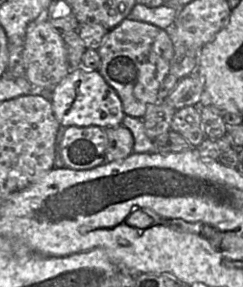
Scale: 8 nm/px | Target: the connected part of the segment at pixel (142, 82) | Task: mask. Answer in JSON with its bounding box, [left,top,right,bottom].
[97,18,175,119]

